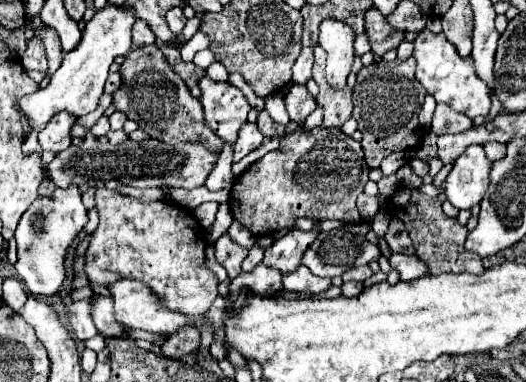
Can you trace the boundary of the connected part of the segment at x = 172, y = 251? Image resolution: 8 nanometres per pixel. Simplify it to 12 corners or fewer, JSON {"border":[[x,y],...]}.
{"border":[[98,188],[90,282],[142,280],[200,320],[208,234],[174,202]]}

